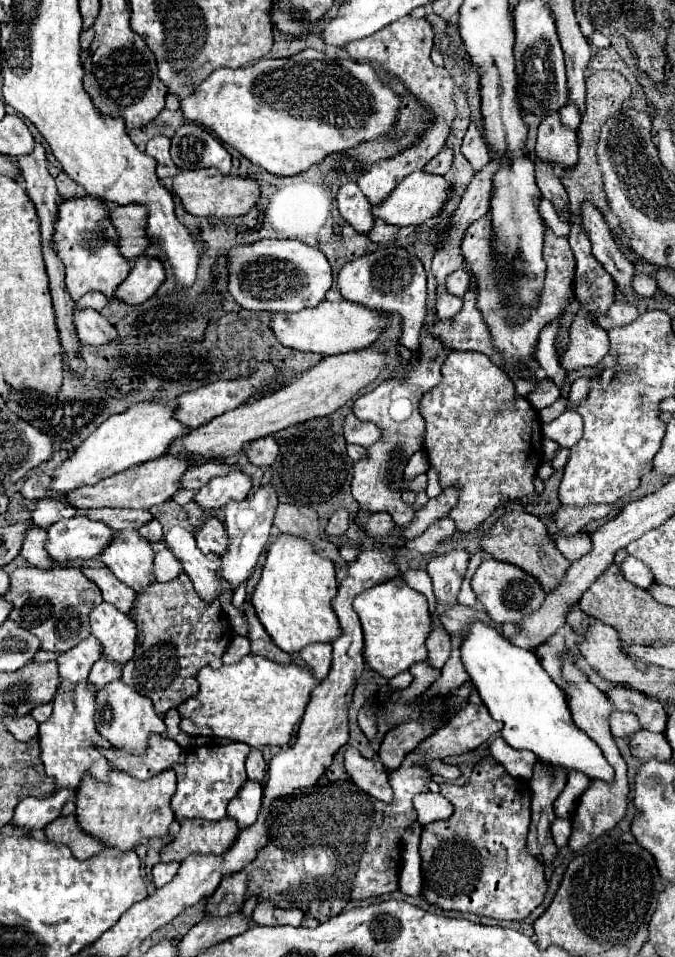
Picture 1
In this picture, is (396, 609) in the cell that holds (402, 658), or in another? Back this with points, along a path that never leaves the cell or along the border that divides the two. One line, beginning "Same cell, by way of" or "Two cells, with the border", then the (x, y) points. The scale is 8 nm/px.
Same cell, by way of (404, 648), (388, 613)

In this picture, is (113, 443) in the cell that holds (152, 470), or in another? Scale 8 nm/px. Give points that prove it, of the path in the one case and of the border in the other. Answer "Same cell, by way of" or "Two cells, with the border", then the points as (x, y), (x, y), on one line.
Two cells, with the border (65, 496), (79, 487), (100, 483), (111, 475), (129, 470), (129, 467), (158, 459), (161, 455), (166, 454)

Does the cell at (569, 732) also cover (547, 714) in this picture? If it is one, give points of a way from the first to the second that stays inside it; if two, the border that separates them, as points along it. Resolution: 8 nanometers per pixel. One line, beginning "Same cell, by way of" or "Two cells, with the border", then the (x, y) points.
Same cell, by way of (556, 730)

